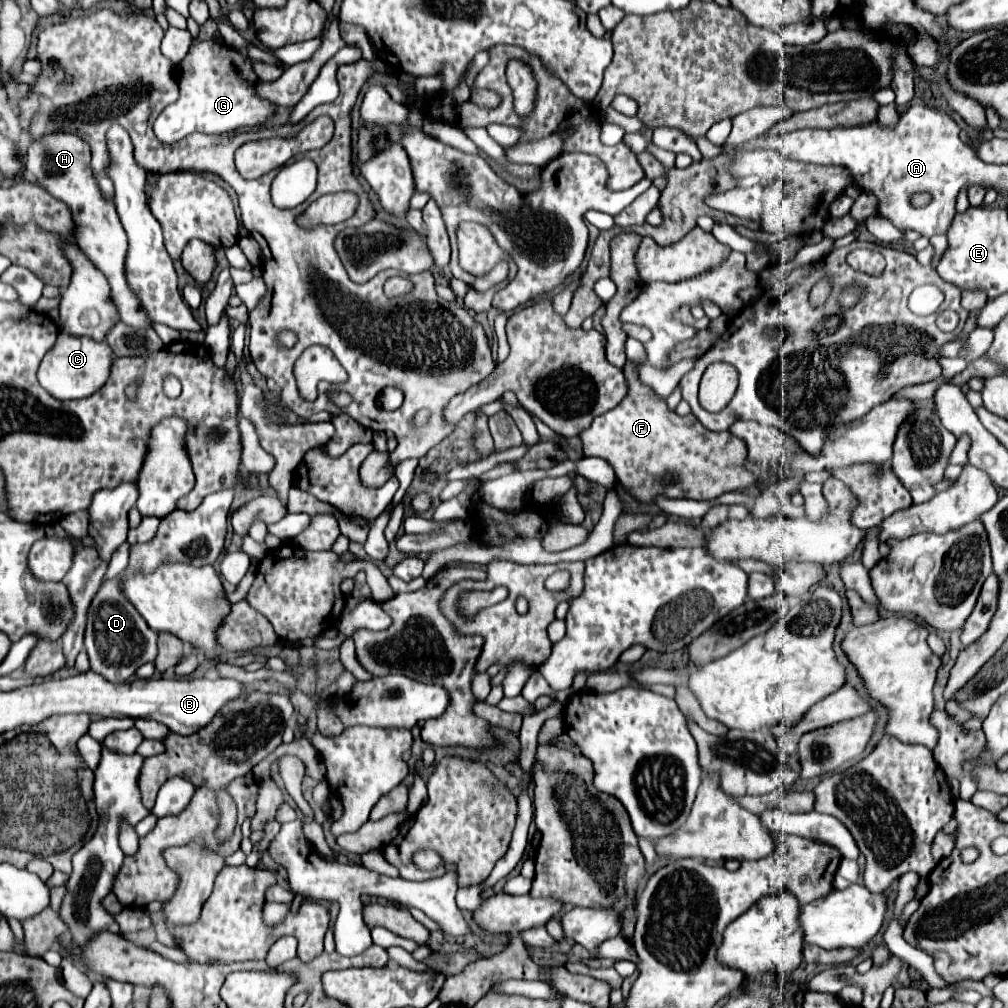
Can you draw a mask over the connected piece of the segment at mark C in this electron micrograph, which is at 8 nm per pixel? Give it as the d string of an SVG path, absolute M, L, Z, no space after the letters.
M60 333L54 347L44 355L40 369L38 369L38 381L40 385L56 399L82 399L90 397L98 389L102 389L110 377L114 357L112 349L106 341L94 341L90 337L72 337L66 333Z

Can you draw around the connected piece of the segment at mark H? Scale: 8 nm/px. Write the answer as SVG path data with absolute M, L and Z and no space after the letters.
M68 133L50 137L50 141L34 141L30 143L30 149L26 155L26 169L36 175L38 183L46 187L48 193L58 197L60 201L66 201L66 205L70 205L70 211L74 213L74 221L78 221L78 227L80 227L78 247L88 257L88 261L92 261L92 265L98 271L102 271L104 277L108 279L110 299L116 305L120 321L134 329L152 327L152 319L148 317L138 295L134 293L134 289L128 285L128 279L126 279L126 265L124 265L126 251L128 251L126 231L120 223L114 203L102 199L94 173L90 173L90 167L86 165L86 145L82 145L78 137Z

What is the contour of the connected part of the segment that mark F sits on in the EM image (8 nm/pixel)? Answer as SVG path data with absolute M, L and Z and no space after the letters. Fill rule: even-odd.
M626 361L624 365L624 375L628 381L628 395L622 399L618 407L612 411L596 417L588 429L580 433L582 439L582 451L586 457L602 457L606 459L616 473L616 479L620 485L638 501L642 503L654 503L656 497L668 497L668 499L696 499L696 501L712 501L720 497L722 493L730 491L748 491L760 479L750 473L744 467L744 453L746 453L746 443L732 433L710 433L706 427L700 425L700 421L694 415L680 417L674 411L668 409L666 399L658 397L654 389L650 389L646 383L640 381L638 377L638 363L636 361ZM662 477L674 477L672 483L664 483Z

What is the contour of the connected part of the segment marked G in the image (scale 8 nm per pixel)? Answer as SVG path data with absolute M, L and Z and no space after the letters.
M216 39L200 41L190 47L184 61L178 65L180 71L180 99L168 105L154 123L156 137L172 145L190 133L220 135L242 127L264 125L276 105L254 97L254 85L258 77L250 69L248 57L242 57L236 49L220 45Z

